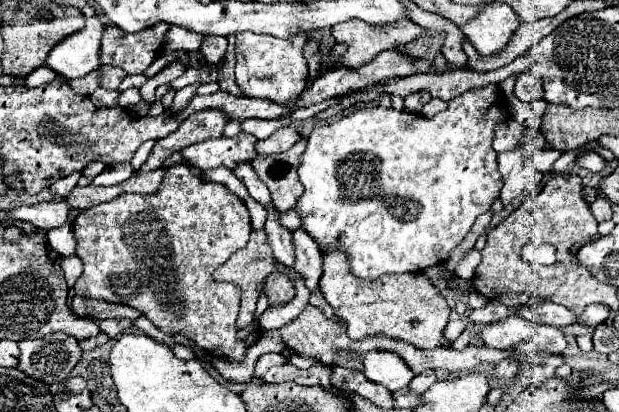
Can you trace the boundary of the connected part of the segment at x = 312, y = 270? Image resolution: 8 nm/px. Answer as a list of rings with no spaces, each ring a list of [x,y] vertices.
[[[295,230],[293,242],[295,242],[295,256],[297,256],[293,270],[305,280],[309,292],[315,292],[321,278],[321,258],[323,258],[319,254],[319,246],[315,246],[315,240],[307,236],[305,230]]]

